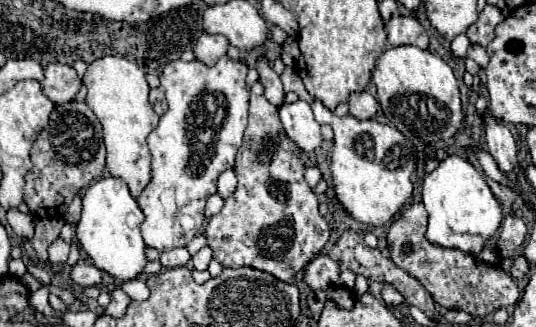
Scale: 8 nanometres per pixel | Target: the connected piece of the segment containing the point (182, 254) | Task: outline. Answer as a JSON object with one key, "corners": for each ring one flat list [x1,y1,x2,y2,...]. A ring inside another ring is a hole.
{"corners":[[174,248,170,252,164,252,160,256,160,264,164,268,178,268,178,266,186,266,190,260,190,254,186,248]]}

